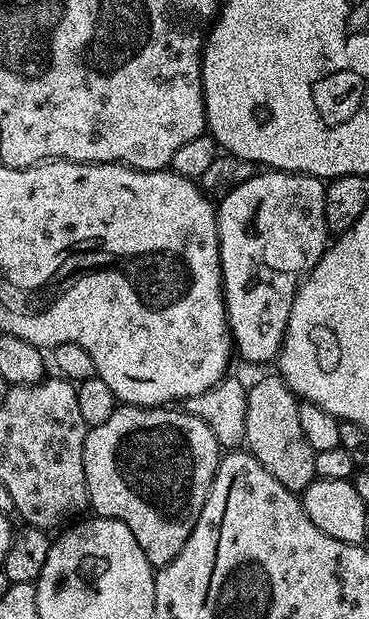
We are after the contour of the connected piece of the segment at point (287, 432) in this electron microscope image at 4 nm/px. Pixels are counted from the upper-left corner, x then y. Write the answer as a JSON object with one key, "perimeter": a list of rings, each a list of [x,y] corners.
{"perimeter":[[[278,373],[267,375],[253,382],[247,389],[247,408],[245,409],[245,444],[251,456],[285,489],[296,493],[303,492],[317,476],[315,473],[315,452],[305,441],[305,432],[301,429],[301,420],[297,418],[300,400],[289,389],[289,385]]]}

